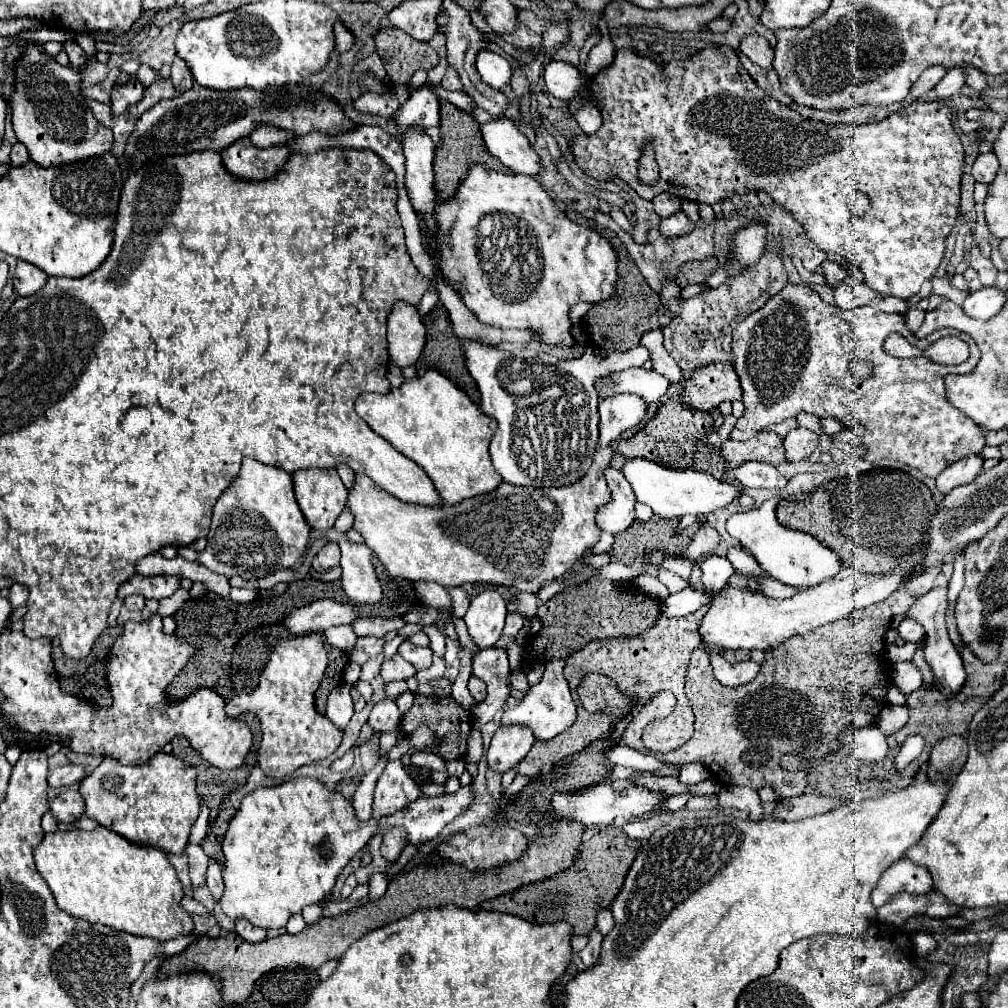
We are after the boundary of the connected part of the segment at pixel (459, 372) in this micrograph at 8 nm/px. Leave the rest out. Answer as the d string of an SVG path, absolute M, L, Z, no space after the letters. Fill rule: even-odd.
M438 304L436 310L430 312L430 314L426 314L422 320L424 320L424 326L426 326L426 346L424 346L422 354L420 354L420 360L416 362L416 368L418 368L418 370L420 370L420 368L422 368L422 370L426 370L426 368L436 368L436 370L444 372L446 378L450 378L452 382L456 382L458 388L464 390L464 392L474 400L474 404L478 404L480 394L478 394L476 382L474 382L474 380L470 378L470 374L468 374L466 358L464 358L460 340L458 340L458 336L456 336L454 330L452 330L452 322L450 322L450 318L448 318L446 308L444 308L442 304Z

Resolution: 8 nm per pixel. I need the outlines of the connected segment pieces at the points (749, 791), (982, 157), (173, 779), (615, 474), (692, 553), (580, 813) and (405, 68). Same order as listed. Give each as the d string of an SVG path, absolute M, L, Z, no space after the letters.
M724 786L718 794L720 808L738 808L746 810L752 820L764 818L758 792L748 786Z
M992 152L978 154L978 158L972 164L972 176L976 182L990 184L994 180L994 174L998 172L998 160Z
M158 752L144 764L130 764L124 766L116 758L104 758L102 764L80 782L80 794L86 800L86 816L100 822L100 826L114 830L128 838L134 844L154 846L166 850L170 854L182 854L184 846L188 844L190 830L198 818L198 792L196 792L196 772L184 764L182 760L174 758L172 754Z
M612 464L604 468L604 476L606 476L606 484L610 490L610 502L598 508L596 526L604 532L620 534L634 522L636 498L634 498L630 484L622 476L622 472L612 468Z
M704 524L698 534L694 536L692 544L686 548L684 558L700 558L702 554L712 554L714 548L718 546L718 534L714 528L710 528L708 524Z
M598 782L598 784L590 784L586 788L574 790L574 792L556 792L552 796L552 810L558 816L566 816L566 818L574 818L578 822L584 824L598 824L598 826L606 826L606 824L614 824L614 822L628 822L630 818L636 816L644 816L650 814L652 810L660 808L660 802L666 796L650 792L646 788L626 788L626 790L612 790L612 786L608 782Z
M382 28L374 42L376 52L388 72L388 80L398 86L410 84L410 78L416 70L430 70L438 64L434 48L430 48L426 42L410 38L398 28Z

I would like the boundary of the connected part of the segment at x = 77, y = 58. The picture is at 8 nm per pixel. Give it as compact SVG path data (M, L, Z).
M64 42L64 52L70 58L70 66L78 68L80 64L86 62L86 52L76 44L76 42Z

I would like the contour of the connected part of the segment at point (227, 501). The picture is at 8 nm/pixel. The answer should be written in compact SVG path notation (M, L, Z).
M244 458L240 474L232 480L232 484L224 490L224 494L218 498L214 506L212 526L208 532L208 546L198 556L198 560L212 572L218 572L226 578L232 576L242 576L244 580L264 578L276 570L292 568L304 554L308 536L310 536L310 526L306 524L296 504L294 490L292 490L292 476L282 468L262 464L254 458Z

